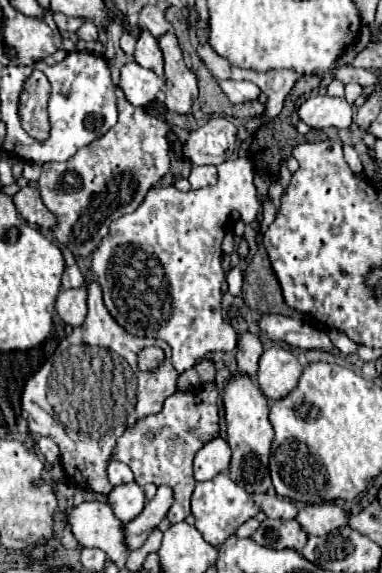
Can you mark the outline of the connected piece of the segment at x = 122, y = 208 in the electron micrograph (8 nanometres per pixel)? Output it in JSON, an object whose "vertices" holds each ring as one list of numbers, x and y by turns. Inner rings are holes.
{"vertices":[[117,89,117,109,119,121,115,127,79,149,69,161,43,165,37,181,43,203,57,221,51,231,75,257,91,255,109,233,109,223,115,217,133,213,141,205,147,189,157,185,169,171,167,123,149,115,143,107,133,107,121,89]]}

